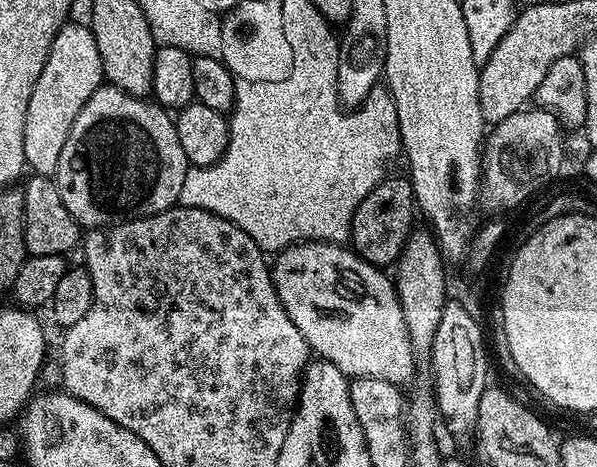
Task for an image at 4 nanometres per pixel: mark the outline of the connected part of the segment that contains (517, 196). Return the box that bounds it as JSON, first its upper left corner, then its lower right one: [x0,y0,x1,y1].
[479,108,565,212]

